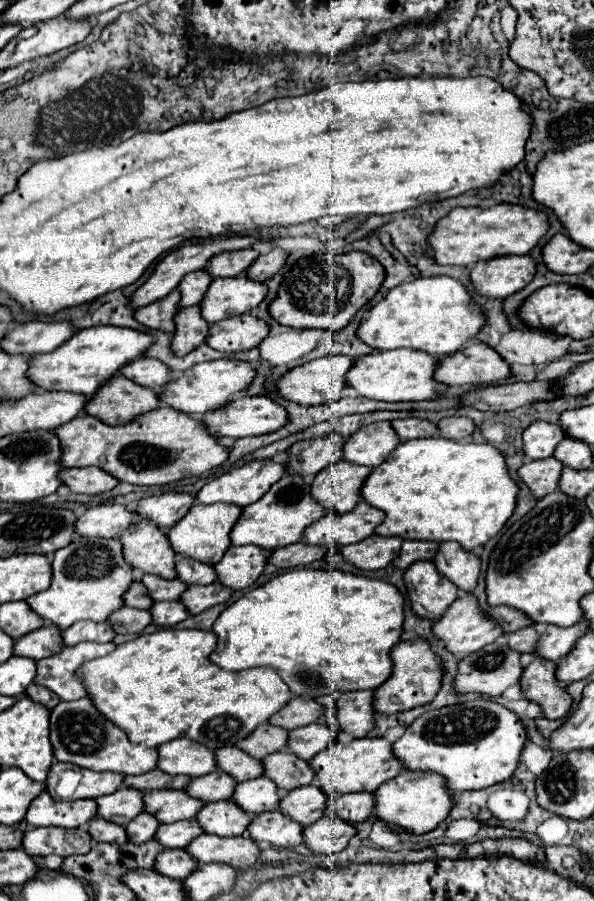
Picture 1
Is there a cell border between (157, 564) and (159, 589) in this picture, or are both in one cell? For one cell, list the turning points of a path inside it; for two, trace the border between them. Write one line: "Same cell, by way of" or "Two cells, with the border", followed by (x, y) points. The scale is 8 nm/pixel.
Two cells, with the border (146, 573), (161, 576), (163, 579), (176, 579), (177, 577)

